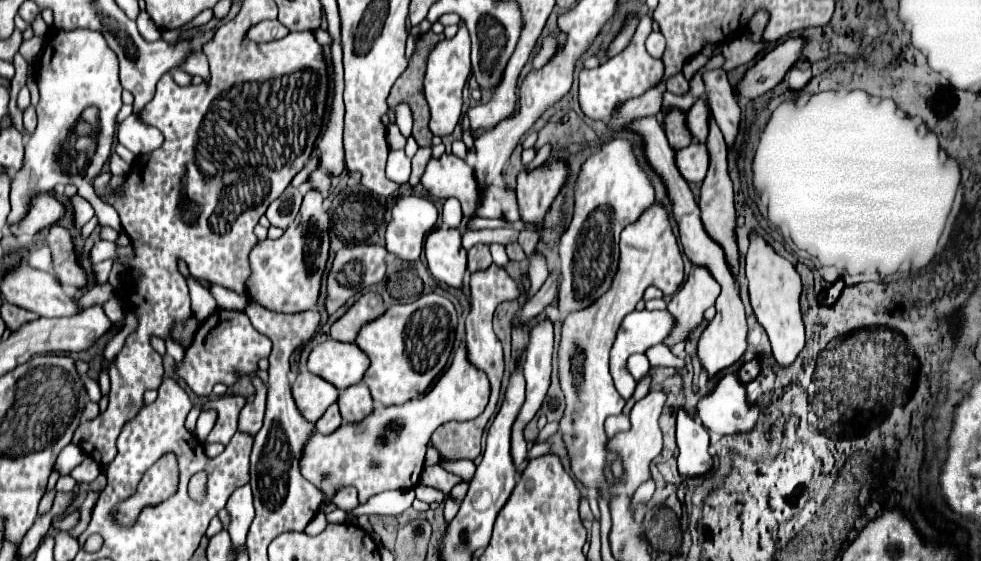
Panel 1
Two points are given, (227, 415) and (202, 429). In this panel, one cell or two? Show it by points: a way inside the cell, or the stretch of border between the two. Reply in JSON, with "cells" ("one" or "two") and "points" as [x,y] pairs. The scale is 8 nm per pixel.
{"cells":"two","points":[[201,411],[215,410],[217,413],[217,419],[214,428],[206,437],[205,444]]}

